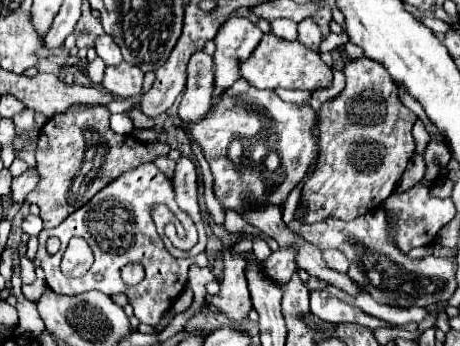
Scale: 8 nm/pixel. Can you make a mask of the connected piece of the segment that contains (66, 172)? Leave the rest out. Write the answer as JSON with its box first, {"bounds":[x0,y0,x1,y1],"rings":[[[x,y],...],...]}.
{"bounds":[27,106,169,228],"rings":[[[103,106],[97,108],[89,108],[89,112],[85,110],[75,110],[75,112],[65,112],[65,114],[57,114],[53,116],[41,130],[43,134],[39,134],[39,144],[37,144],[37,172],[41,176],[37,188],[27,196],[29,204],[37,204],[41,208],[41,218],[43,218],[43,226],[45,228],[55,228],[59,226],[71,212],[79,210],[83,204],[87,204],[91,200],[91,196],[95,196],[103,186],[107,186],[113,178],[117,178],[121,172],[135,168],[143,162],[153,162],[153,158],[157,154],[167,154],[169,146],[167,144],[143,144],[141,140],[137,142],[133,136],[121,136],[115,134],[109,128],[109,112]]]}

